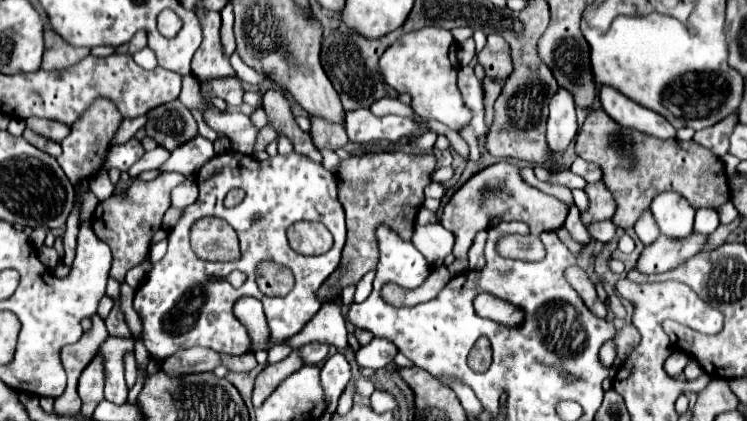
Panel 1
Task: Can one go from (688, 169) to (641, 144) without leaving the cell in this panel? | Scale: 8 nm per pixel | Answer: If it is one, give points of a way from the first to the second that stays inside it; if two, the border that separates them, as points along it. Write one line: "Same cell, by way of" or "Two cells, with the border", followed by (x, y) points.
Same cell, by way of (687, 170)

